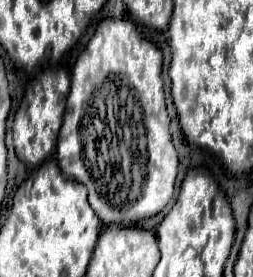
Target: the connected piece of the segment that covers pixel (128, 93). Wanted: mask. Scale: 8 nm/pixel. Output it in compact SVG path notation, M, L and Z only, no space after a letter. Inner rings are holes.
M128 18L102 20L74 64L56 158L66 176L86 186L88 202L104 226L136 226L160 214L174 196L178 154L170 138L170 118L162 86L162 52L156 44L144 40Z

